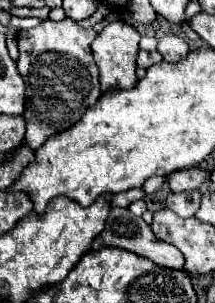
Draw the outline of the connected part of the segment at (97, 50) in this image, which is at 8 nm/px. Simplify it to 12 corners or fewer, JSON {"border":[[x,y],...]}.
{"border":[[108,23],[92,41],[102,91],[136,85],[140,33]]}

